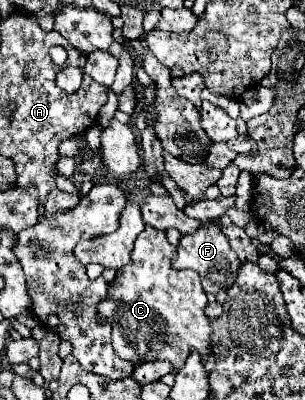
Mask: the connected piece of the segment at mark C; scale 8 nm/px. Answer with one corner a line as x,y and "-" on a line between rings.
145,227
135,239
131,263
121,267
109,283
109,295
99,303
99,315
111,325
113,349
125,361
169,361
177,373
177,357
199,351
205,361
211,351
211,325
205,315
207,295
195,271
175,271
171,261
177,251
165,239
165,231

